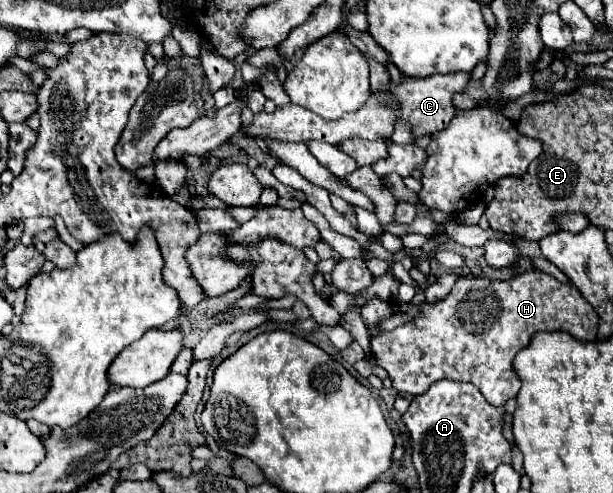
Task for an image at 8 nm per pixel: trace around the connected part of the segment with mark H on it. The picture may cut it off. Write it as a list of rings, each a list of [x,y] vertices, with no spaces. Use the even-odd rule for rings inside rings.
[[[539,269],[527,271],[513,281],[495,281],[493,289],[485,289],[485,279],[473,275],[459,277],[443,301],[435,305],[423,301],[421,307],[423,311],[419,317],[415,317],[413,323],[371,339],[371,349],[377,365],[389,373],[389,379],[399,393],[425,393],[425,389],[439,379],[469,381],[485,395],[491,405],[505,405],[505,401],[515,397],[521,389],[519,375],[513,369],[513,359],[521,349],[529,345],[535,333],[565,331],[581,341],[593,341],[597,337],[597,313],[593,305],[585,301],[573,283],[561,283],[553,275]]]

